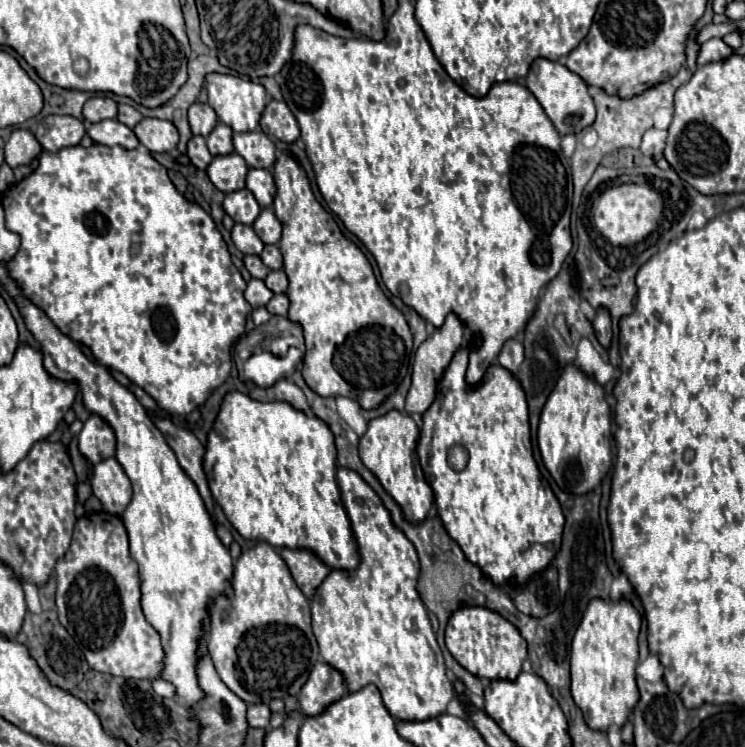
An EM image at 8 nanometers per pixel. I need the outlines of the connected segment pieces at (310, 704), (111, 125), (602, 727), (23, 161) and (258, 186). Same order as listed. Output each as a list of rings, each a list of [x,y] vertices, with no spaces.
[[[315,663],[305,687],[299,693],[299,709],[303,715],[319,715],[329,703],[341,699],[347,693],[343,675],[329,667],[329,663]]]
[[[105,119],[101,123],[93,123],[87,127],[87,135],[101,145],[113,147],[125,147],[125,149],[137,149],[139,147],[139,139],[135,137],[133,129],[129,129],[127,125],[115,121],[115,119]]]
[[[593,599],[581,619],[571,645],[571,695],[593,731],[607,731],[611,725],[623,727],[637,705],[639,691],[635,667],[639,661],[637,635],[641,617],[635,607],[621,601]]]
[[[15,129],[9,137],[9,141],[5,143],[5,163],[9,167],[29,165],[41,151],[43,149],[37,143],[37,139],[33,137],[33,133],[23,131],[23,129]]]
[[[251,169],[247,173],[247,189],[255,195],[261,207],[273,205],[275,197],[275,181],[269,169]]]

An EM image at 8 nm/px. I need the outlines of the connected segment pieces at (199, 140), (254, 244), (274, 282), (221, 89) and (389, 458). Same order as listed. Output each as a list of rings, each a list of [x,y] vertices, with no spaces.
[[[193,135],[187,143],[187,155],[191,159],[191,163],[197,167],[197,169],[207,169],[209,161],[211,161],[211,153],[207,149],[207,143],[205,143],[205,137],[201,135]]]
[[[235,223],[235,227],[231,229],[231,239],[235,247],[245,255],[259,255],[263,251],[263,241],[257,237],[253,227],[249,225]]]
[[[271,271],[265,279],[265,285],[273,291],[273,293],[285,293],[287,291],[287,275],[285,271]]]
[[[209,73],[205,77],[205,83],[207,83],[205,87],[207,87],[207,95],[209,95],[209,105],[213,107],[213,111],[217,113],[221,123],[229,125],[235,133],[255,131],[259,127],[261,113],[267,105],[267,93],[263,89],[263,85],[253,83],[251,79],[245,79],[245,77],[221,75],[221,73]]]
[[[397,409],[375,417],[369,421],[365,435],[359,437],[359,455],[365,467],[375,473],[387,493],[401,505],[403,515],[411,523],[419,523],[427,517],[427,511],[433,505],[433,491],[423,477],[421,465],[415,459],[415,445],[419,437],[419,427],[411,415],[401,413]]]

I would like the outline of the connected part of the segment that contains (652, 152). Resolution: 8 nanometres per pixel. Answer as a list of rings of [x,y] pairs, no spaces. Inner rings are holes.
[[[649,129],[649,131],[645,131],[639,151],[641,151],[643,155],[647,155],[647,157],[661,155],[663,149],[665,149],[665,137],[667,137],[667,131],[659,131],[659,129]]]

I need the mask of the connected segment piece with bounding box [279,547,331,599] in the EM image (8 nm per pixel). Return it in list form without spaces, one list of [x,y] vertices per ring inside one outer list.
[[[281,547],[279,553],[285,559],[287,567],[291,569],[291,575],[299,589],[305,593],[307,599],[311,599],[315,587],[319,587],[321,581],[329,575],[331,571],[329,565],[321,563],[321,559],[317,559],[317,555],[313,555],[313,551],[309,549]]]

